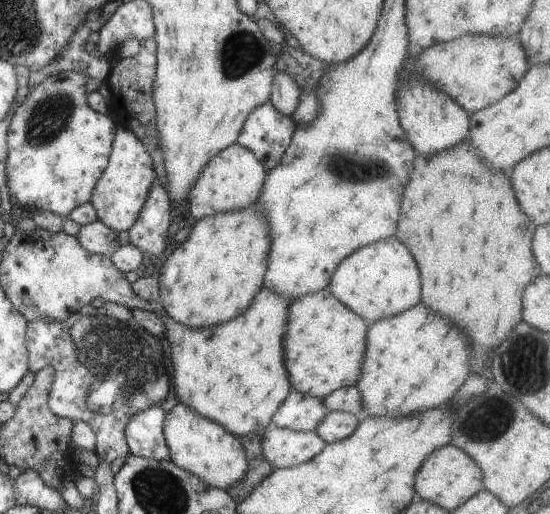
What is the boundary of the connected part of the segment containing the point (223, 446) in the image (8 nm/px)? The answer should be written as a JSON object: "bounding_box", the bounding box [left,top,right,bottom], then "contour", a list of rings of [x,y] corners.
{"bounding_box":[163,401,247,490],"contour":[[[178,401],[168,412],[165,413],[163,437],[165,446],[169,452],[169,459],[180,468],[187,470],[189,473],[196,475],[205,485],[225,490],[227,486],[240,480],[241,476],[247,469],[245,459],[245,450],[238,437],[225,431],[217,422],[197,415],[197,412],[191,411],[184,403]]]}

